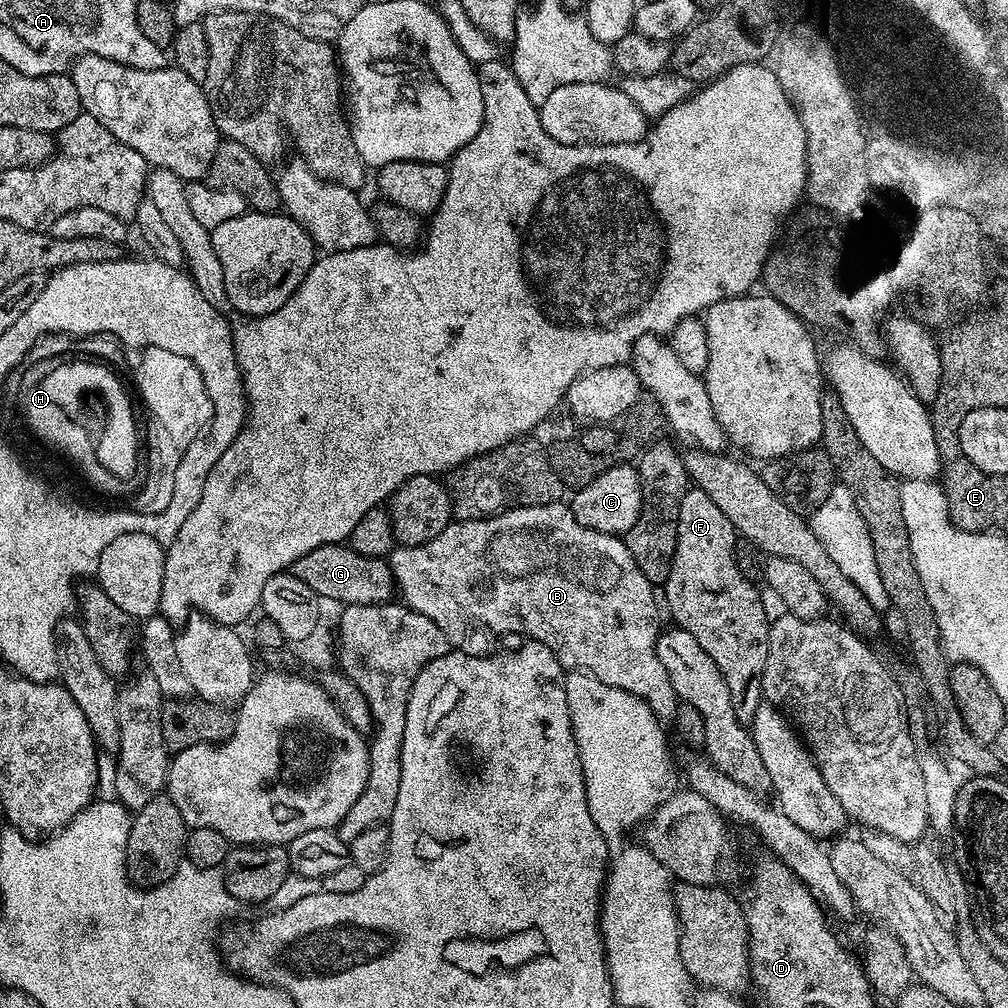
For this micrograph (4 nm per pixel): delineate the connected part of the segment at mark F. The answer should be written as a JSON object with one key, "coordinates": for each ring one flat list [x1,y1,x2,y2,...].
{"coordinates":[[699,486,689,487,682,498,682,506,678,510,678,542,674,550,674,562,668,579,662,585,664,596,668,599,668,608,679,627,684,628,694,638,698,638,698,646,714,658,722,678,726,678,726,686,730,686,730,698,734,702,736,716,746,726,751,725,752,715,762,702,760,679,766,670,766,654,768,653,768,630,770,615,764,609,764,600,760,592,751,584,736,565,734,549,738,533,732,527,730,518,718,510,714,498,706,494]]}

